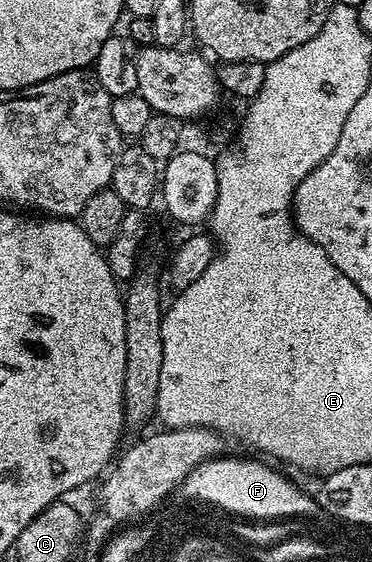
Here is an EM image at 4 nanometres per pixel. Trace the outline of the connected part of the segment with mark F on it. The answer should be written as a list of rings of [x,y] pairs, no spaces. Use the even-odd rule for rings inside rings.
[[[233,455],[233,463],[222,463],[219,458],[219,465],[210,465],[204,462],[194,469],[185,479],[187,481],[187,491],[191,495],[203,497],[203,499],[211,499],[217,501],[229,509],[237,509],[237,511],[245,511],[245,513],[255,513],[255,515],[275,515],[275,513],[312,513],[318,500],[311,494],[307,495],[303,490],[299,489],[291,480],[281,475],[279,472],[271,469],[269,466],[251,459],[244,459]]]

